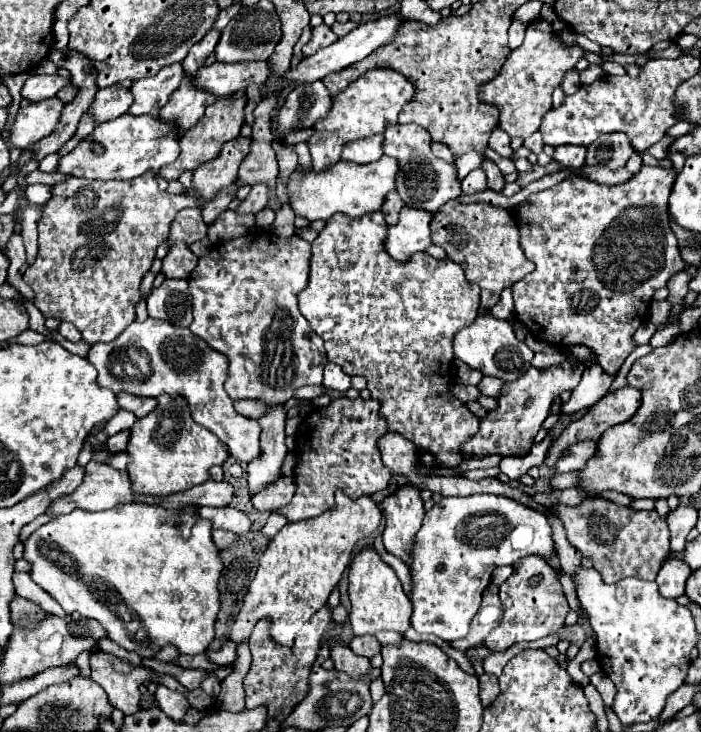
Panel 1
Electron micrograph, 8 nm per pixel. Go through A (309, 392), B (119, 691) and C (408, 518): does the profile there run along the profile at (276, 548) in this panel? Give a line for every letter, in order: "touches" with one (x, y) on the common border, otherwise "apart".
A: apart
B: apart
C: touches (382, 513)

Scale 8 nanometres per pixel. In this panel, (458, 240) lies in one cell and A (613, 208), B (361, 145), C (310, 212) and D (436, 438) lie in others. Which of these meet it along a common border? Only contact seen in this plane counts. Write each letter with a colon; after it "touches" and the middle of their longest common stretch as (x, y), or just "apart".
A: touches (522, 250)
B: apart
C: apart
D: touches (467, 279)

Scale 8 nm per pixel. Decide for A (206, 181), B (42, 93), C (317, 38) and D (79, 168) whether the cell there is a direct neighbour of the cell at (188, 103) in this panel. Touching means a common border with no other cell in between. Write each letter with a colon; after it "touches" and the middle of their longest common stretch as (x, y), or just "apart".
A: apart
B: apart
C: apart
D: touches (171, 122)

